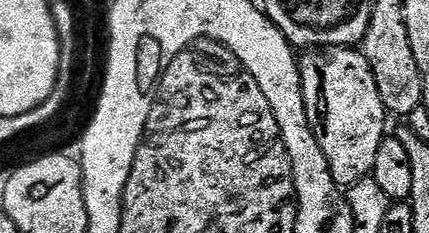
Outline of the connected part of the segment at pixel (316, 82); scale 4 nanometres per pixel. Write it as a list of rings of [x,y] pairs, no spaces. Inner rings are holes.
[[[315,48],[298,59],[299,79],[305,100],[305,112],[315,133],[317,144],[321,144],[321,152],[325,152],[325,160],[329,160],[329,172],[333,172],[333,180],[341,188],[357,184],[357,180],[371,177],[373,159],[377,156],[377,148],[381,148],[381,140],[385,136],[383,130],[389,121],[387,109],[383,106],[381,96],[377,92],[377,80],[369,68],[369,60],[355,48]]]

